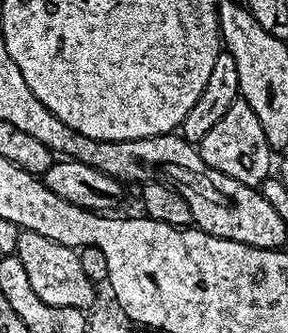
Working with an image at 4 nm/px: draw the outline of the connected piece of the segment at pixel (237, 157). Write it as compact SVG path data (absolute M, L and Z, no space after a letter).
M238 97L235 105L227 109L219 125L203 137L199 145L203 161L211 165L211 169L219 169L219 173L227 173L227 177L235 177L235 181L243 181L243 185L260 188L270 178L269 155L271 148L267 137L263 137L263 125L259 125L259 117L255 117L255 109L247 105L247 101Z

